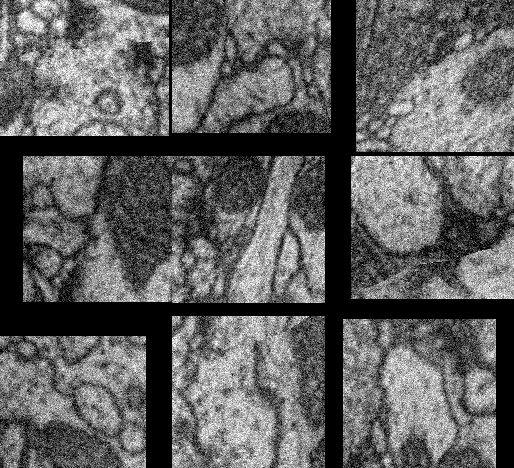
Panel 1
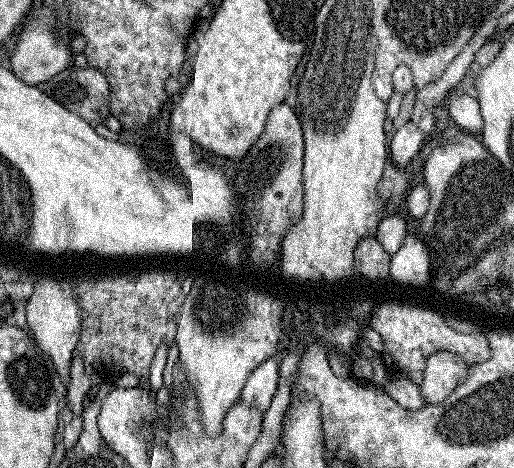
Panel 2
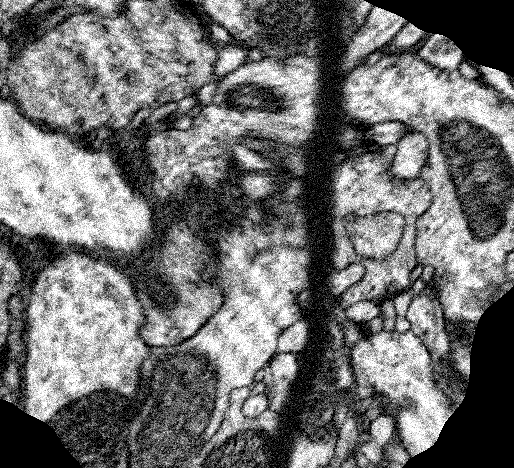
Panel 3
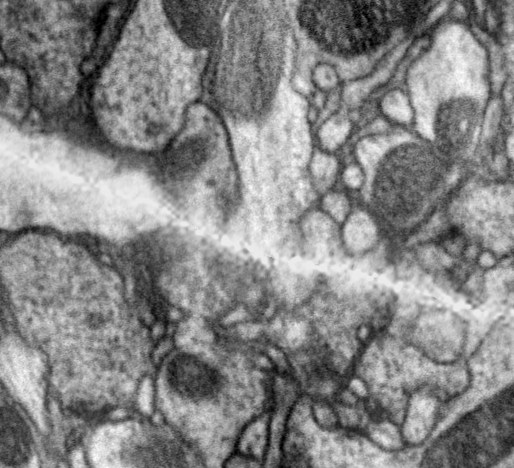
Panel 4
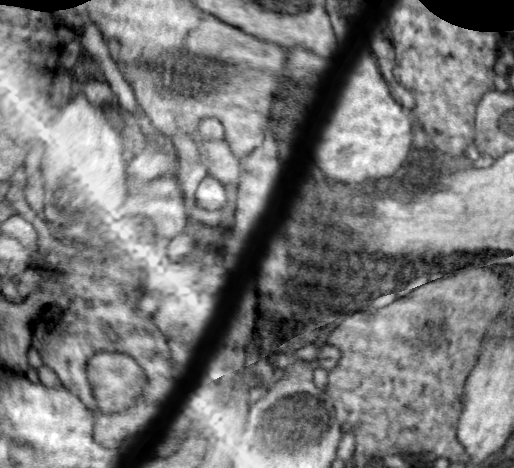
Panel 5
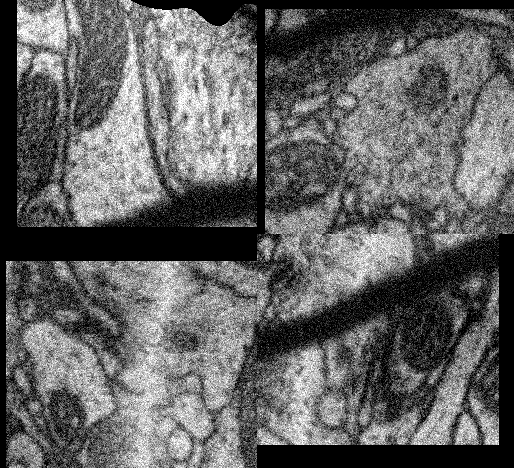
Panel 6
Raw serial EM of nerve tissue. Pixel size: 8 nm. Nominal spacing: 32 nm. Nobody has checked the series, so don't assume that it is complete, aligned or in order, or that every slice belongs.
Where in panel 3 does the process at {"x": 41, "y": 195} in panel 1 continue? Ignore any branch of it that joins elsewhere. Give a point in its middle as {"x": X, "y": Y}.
{"x": 254, "y": 405}

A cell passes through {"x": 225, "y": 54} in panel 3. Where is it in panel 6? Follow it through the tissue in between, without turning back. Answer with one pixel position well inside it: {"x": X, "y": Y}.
{"x": 348, "y": 202}

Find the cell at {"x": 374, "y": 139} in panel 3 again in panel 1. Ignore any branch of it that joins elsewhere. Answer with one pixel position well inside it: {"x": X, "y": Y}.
{"x": 131, "y": 437}

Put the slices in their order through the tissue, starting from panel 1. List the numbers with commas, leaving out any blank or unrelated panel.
1, 6, 5, 2, 4, 3

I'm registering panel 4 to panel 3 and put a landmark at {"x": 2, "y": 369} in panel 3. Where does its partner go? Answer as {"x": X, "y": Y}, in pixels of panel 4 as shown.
{"x": 104, "y": 13}

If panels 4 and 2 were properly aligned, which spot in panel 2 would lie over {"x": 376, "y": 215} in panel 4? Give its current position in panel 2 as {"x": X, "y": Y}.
{"x": 429, "y": 252}

